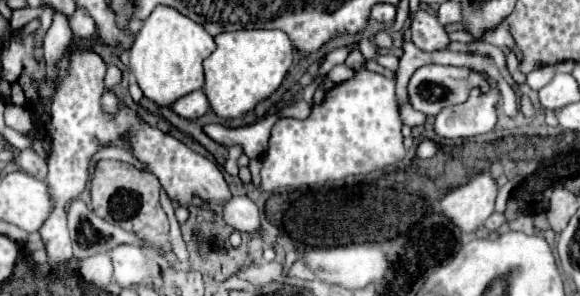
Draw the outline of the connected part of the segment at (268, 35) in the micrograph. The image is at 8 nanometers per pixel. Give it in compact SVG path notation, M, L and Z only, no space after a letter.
M242 29L220 33L214 37L214 43L216 51L204 59L204 93L214 113L224 119L242 117L260 101L270 97L280 87L294 57L290 37L278 29Z

